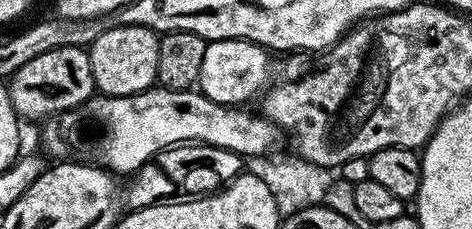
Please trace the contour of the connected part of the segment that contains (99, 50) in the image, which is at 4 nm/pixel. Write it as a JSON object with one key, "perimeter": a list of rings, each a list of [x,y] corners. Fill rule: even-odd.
{"perimeter":[[[119,26],[102,32],[102,36],[87,47],[97,91],[109,98],[131,98],[143,90],[153,89],[158,72],[159,43],[160,35],[155,30],[141,26]]]}

